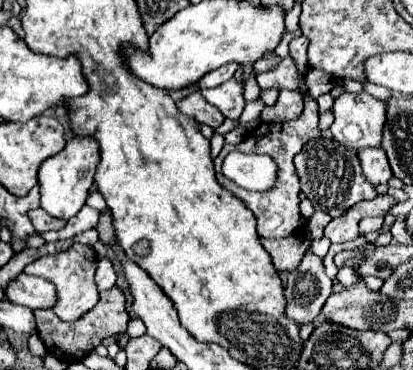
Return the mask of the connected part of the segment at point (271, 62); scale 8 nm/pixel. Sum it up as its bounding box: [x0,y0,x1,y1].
[254,50,282,76]

